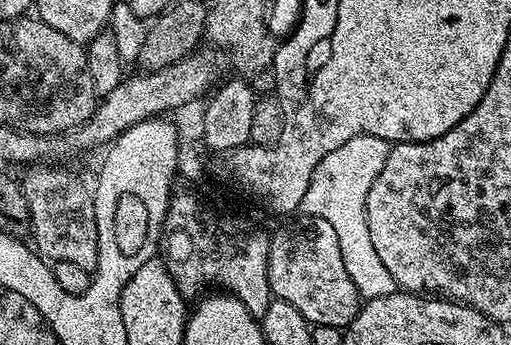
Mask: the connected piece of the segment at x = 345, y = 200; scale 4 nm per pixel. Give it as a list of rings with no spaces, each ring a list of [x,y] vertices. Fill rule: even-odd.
[[[356,136],[351,138],[351,142],[343,142],[339,150],[331,150],[331,154],[315,166],[303,205],[304,215],[323,218],[335,229],[335,235],[339,238],[339,254],[343,254],[343,266],[347,266],[351,282],[355,282],[365,300],[383,298],[383,294],[398,291],[395,278],[391,278],[387,266],[383,266],[375,246],[371,246],[371,230],[367,230],[365,217],[371,182],[379,178],[379,170],[383,170],[383,162],[387,162],[390,147],[390,141],[374,136]]]

